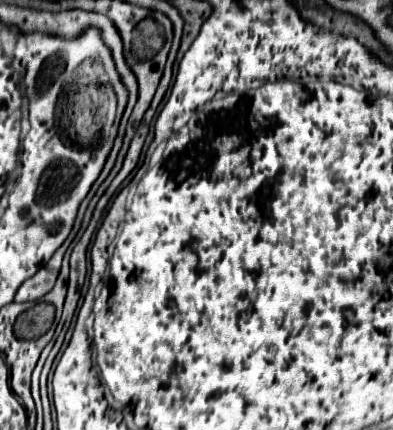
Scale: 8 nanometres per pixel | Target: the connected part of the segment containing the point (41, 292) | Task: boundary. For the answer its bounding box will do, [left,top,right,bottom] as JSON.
[16,245,66,303]

